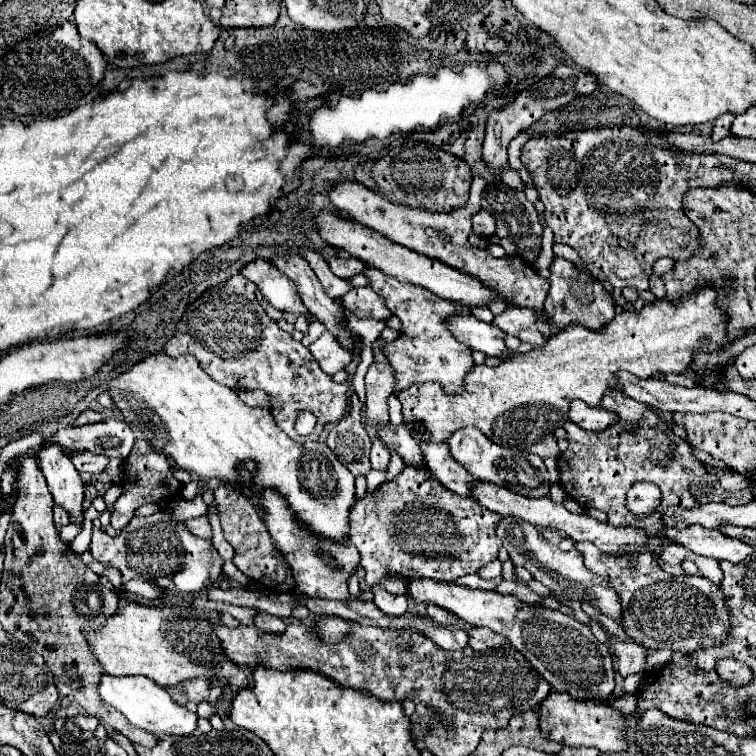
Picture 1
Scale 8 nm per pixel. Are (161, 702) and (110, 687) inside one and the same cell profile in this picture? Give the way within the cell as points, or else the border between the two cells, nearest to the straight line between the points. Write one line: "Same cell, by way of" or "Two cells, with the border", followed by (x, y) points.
Same cell, by way of (134, 695)

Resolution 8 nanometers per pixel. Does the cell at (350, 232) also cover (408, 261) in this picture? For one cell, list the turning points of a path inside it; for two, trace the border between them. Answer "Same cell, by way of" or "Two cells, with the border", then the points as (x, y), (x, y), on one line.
Same cell, by way of (378, 249)

